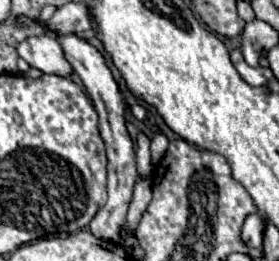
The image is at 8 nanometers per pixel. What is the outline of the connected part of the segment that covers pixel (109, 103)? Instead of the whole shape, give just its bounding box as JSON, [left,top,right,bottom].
[56,34,138,244]

